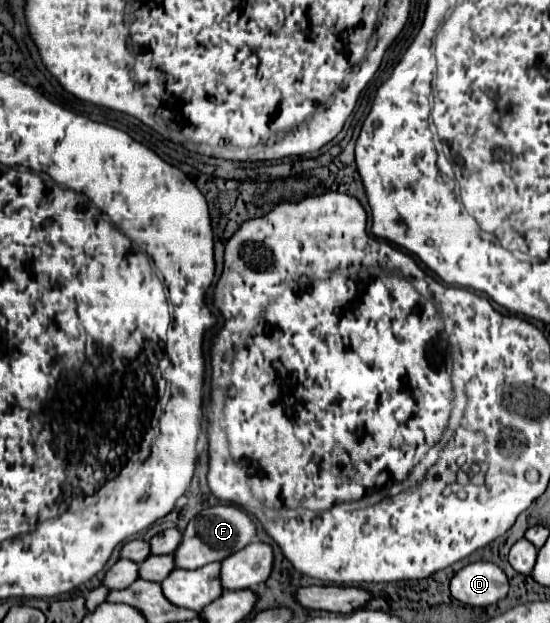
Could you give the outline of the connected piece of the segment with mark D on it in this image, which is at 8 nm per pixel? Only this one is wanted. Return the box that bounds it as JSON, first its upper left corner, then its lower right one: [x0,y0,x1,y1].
[450,562,508,606]

